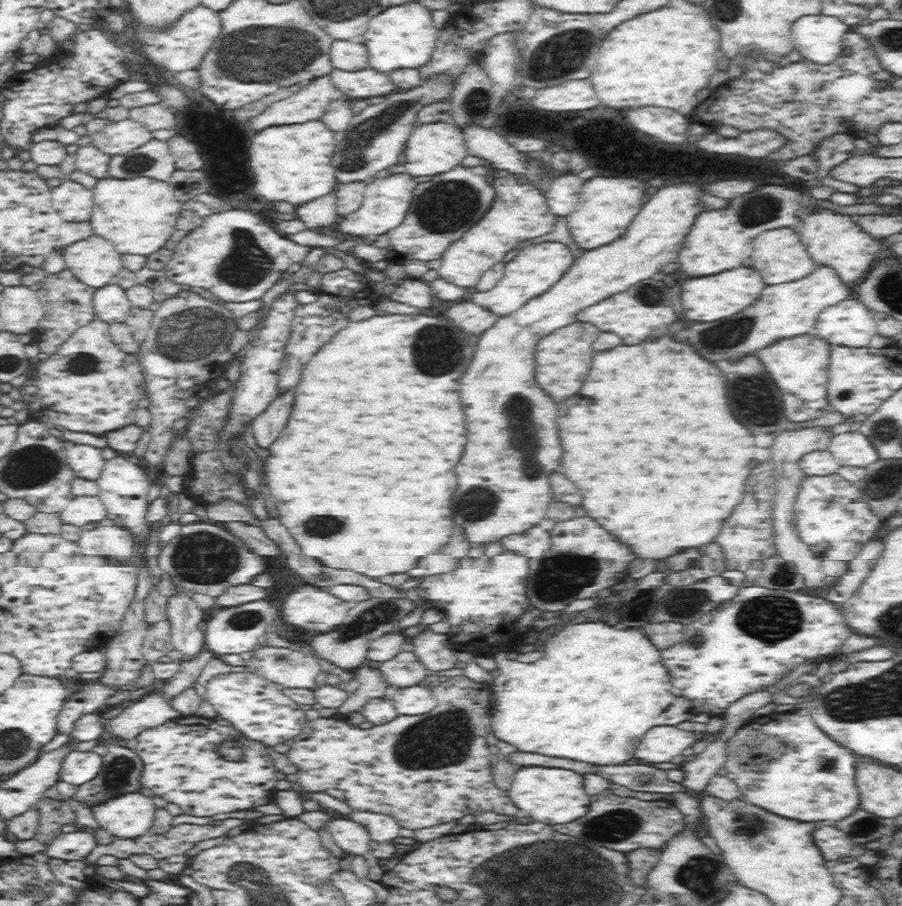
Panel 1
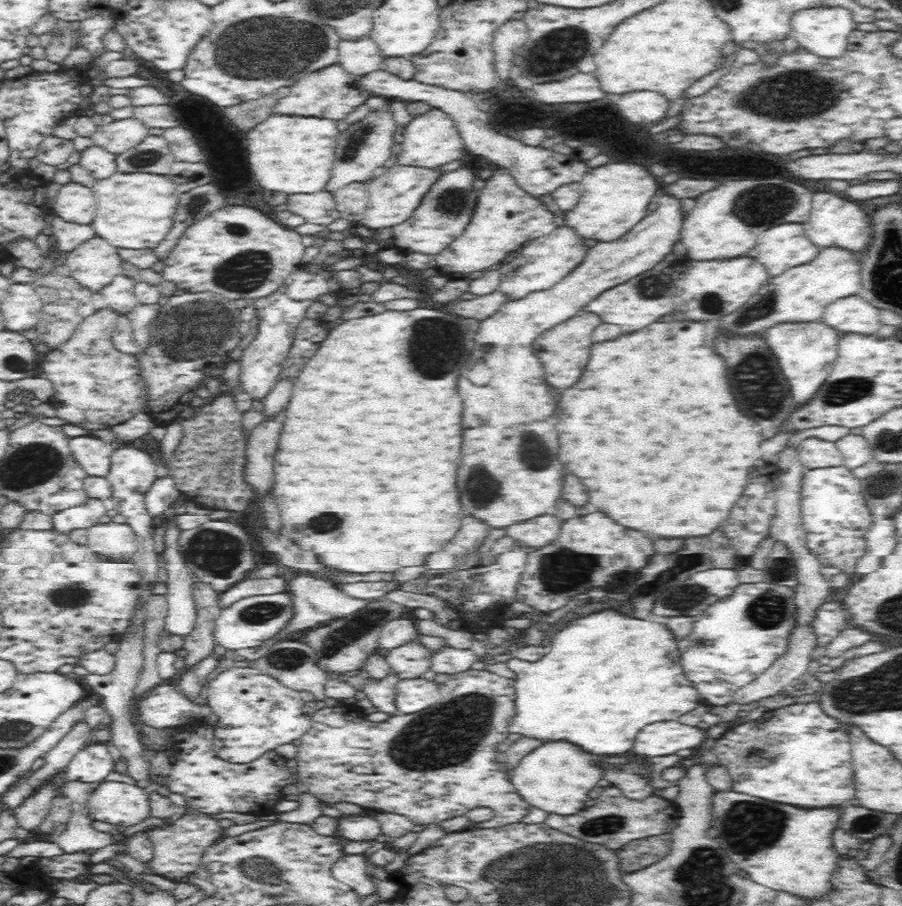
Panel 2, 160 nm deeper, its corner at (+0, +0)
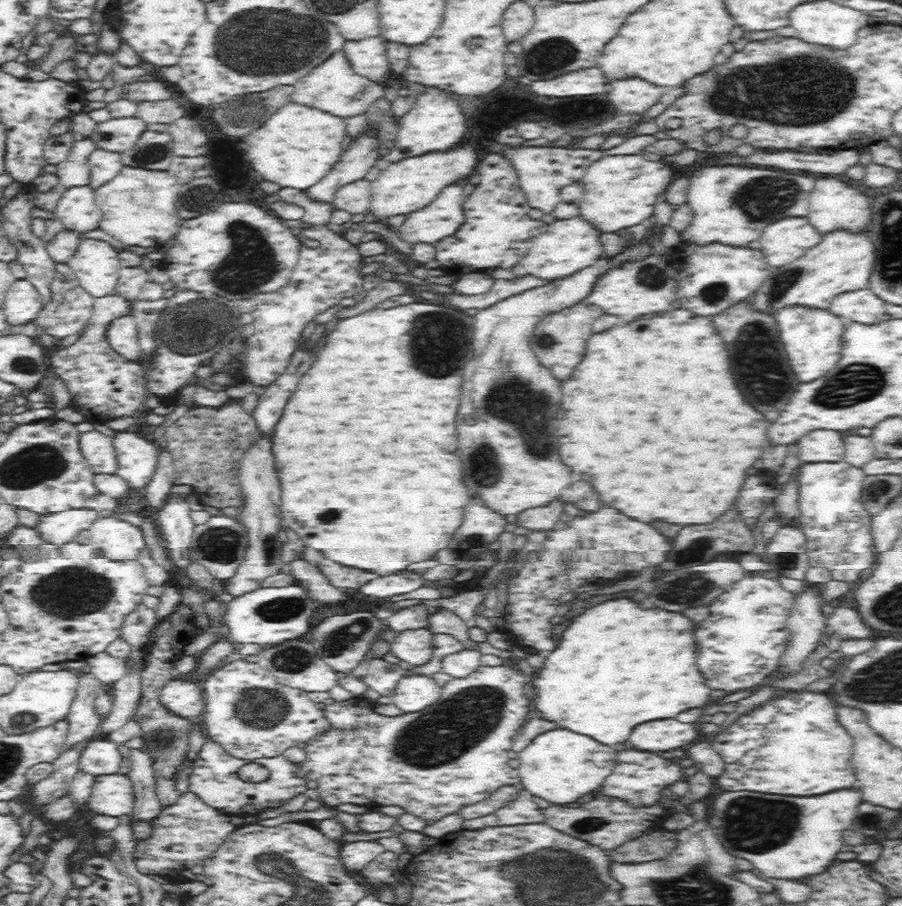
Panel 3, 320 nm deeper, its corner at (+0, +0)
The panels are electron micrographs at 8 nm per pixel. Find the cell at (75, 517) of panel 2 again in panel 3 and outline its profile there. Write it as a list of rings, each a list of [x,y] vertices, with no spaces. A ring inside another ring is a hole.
[[[72,509],[54,514],[42,515],[42,520],[35,528],[43,533],[44,539],[56,543],[67,543],[81,530],[91,527],[100,518],[98,511],[92,509]]]

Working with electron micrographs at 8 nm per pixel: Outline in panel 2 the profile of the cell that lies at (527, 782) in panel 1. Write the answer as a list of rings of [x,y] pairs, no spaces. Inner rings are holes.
[[[566,743],[541,744],[532,752],[526,754],[513,768],[510,779],[516,793],[532,808],[538,808],[550,815],[574,816],[580,810],[584,810],[590,788],[598,786],[604,772],[600,774],[598,762],[610,762],[610,764],[630,763],[622,756],[594,756],[585,754],[579,748]]]

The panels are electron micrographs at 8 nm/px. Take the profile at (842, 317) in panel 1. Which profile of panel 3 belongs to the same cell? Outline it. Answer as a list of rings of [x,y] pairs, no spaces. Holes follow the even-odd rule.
[[[870,289],[846,292],[831,300],[827,308],[830,315],[836,316],[845,323],[858,323],[870,326],[884,321],[886,302],[880,300]]]

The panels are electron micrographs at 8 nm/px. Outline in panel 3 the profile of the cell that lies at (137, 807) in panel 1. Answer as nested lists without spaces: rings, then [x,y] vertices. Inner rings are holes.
[[[127,775],[96,776],[89,799],[89,808],[97,814],[124,818],[135,806],[135,792]]]

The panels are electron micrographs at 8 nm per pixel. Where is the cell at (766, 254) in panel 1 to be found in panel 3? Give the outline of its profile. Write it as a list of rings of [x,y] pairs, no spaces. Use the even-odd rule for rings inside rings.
[[[806,217],[784,218],[764,228],[758,246],[766,264],[778,268],[802,258],[822,237]]]

